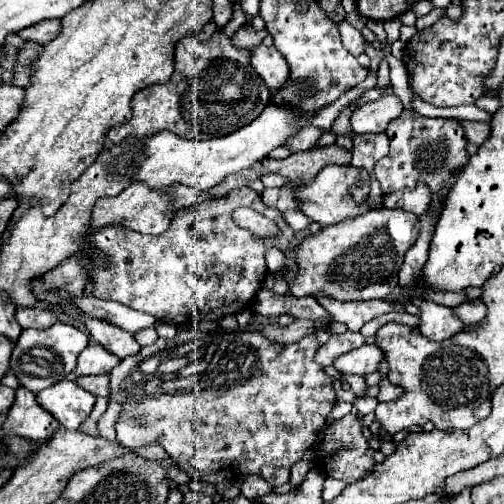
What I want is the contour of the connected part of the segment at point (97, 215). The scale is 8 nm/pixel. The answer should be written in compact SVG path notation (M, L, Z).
M133 182L121 194L111 196L111 198L101 198L95 202L95 208L91 212L89 232L93 234L93 232L99 232L101 228L107 228L107 226L123 226L123 228L129 228L135 232L159 236L169 228L171 212L173 210L169 210L169 198L165 196L165 192L151 192L151 188L147 188L145 184Z

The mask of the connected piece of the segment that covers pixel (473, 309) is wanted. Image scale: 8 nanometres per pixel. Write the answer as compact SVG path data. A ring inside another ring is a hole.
M469 300L461 306L455 308L457 316L461 316L461 320L465 324L479 324L485 318L485 304L481 302L481 312L479 312L479 300Z

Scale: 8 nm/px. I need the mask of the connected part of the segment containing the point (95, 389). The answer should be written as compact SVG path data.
M99 374L99 376L77 376L75 380L81 388L95 396L109 396L109 376Z

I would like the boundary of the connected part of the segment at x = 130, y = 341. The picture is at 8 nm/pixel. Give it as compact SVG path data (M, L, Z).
M79 314L87 332L103 346L107 348L109 352L113 352L115 356L119 358L125 358L125 356L133 356L141 346L137 344L135 336L125 332L123 328L117 328L115 324L109 324L105 320L99 320L99 318L93 318L93 316L87 316L87 314Z

